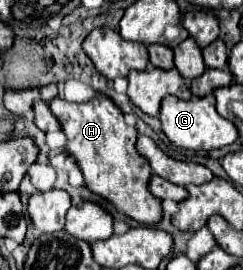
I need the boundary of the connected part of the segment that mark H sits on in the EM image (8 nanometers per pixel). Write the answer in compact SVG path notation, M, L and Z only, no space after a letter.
M97 94L95 98L81 104L53 98L51 110L67 136L65 150L75 156L79 168L83 170L85 186L113 202L117 210L131 216L133 220L143 224L157 224L161 220L161 200L149 190L151 166L147 158L135 150L137 130L125 122L121 108L105 94Z

